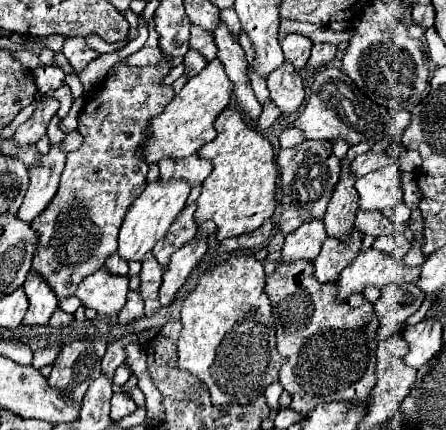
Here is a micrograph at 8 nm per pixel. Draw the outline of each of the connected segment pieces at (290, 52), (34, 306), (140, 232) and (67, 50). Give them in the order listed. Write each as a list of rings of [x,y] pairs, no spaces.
[[[287,33],[279,37],[281,49],[285,53],[285,59],[295,65],[295,69],[303,69],[305,63],[309,61],[313,41],[309,37],[303,37],[299,33]]]
[[[35,271],[27,273],[23,289],[25,289],[27,299],[29,299],[29,311],[23,319],[23,323],[27,323],[27,325],[47,325],[51,315],[57,309],[57,303],[59,303],[53,289]]]
[[[169,179],[169,181],[153,181],[147,183],[143,193],[129,205],[121,231],[119,231],[119,255],[125,261],[141,261],[147,251],[153,249],[153,245],[165,237],[167,229],[179,215],[179,211],[185,207],[187,195],[189,195],[189,183],[185,179]]]
[[[69,37],[61,49],[61,53],[67,57],[67,61],[71,63],[73,71],[79,75],[93,59],[99,57],[99,53],[95,49],[91,49],[83,37]]]

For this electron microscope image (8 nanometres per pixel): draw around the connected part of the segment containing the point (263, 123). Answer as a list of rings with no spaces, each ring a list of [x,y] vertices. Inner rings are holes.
[[[272,101],[265,103],[257,122],[257,130],[264,131],[269,128],[279,118],[280,114],[278,107]]]

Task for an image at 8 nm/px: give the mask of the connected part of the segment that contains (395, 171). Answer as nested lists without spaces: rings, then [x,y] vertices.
[[[397,163],[377,169],[357,179],[355,189],[359,193],[359,209],[385,211],[403,203],[401,169]]]

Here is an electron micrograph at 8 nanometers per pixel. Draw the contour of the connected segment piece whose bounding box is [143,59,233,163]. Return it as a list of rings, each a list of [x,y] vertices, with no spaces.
[[[213,59],[199,75],[191,77],[189,83],[181,89],[181,93],[165,107],[165,111],[151,121],[149,129],[153,129],[153,139],[149,139],[149,143],[143,147],[147,163],[153,161],[157,163],[163,157],[173,157],[173,159],[189,157],[197,153],[205,143],[213,141],[217,137],[213,123],[217,115],[229,105],[231,93],[233,87],[223,69],[223,63],[219,59]]]

